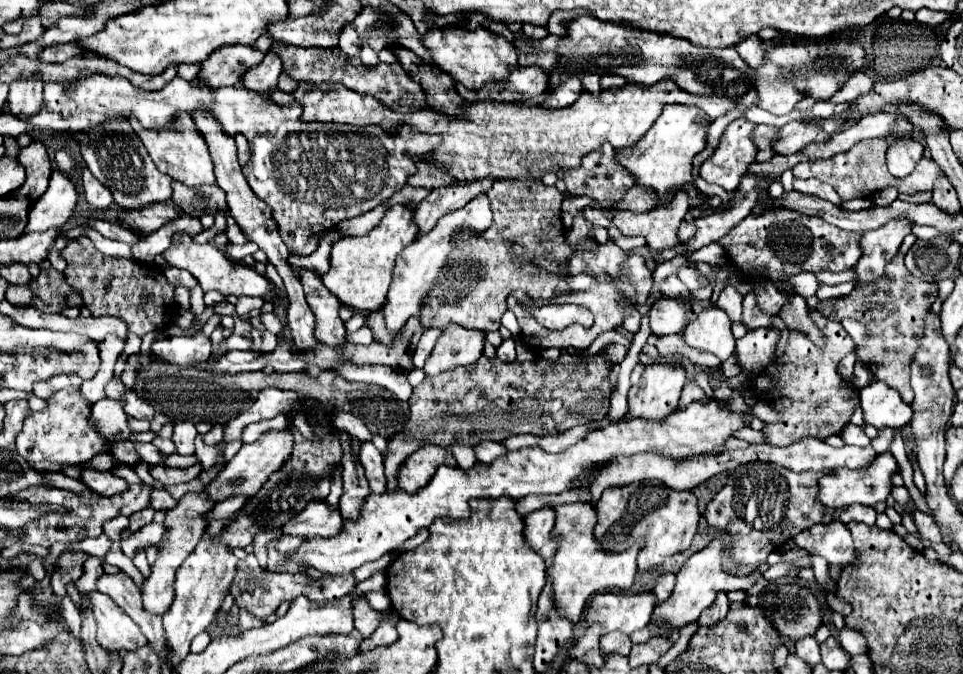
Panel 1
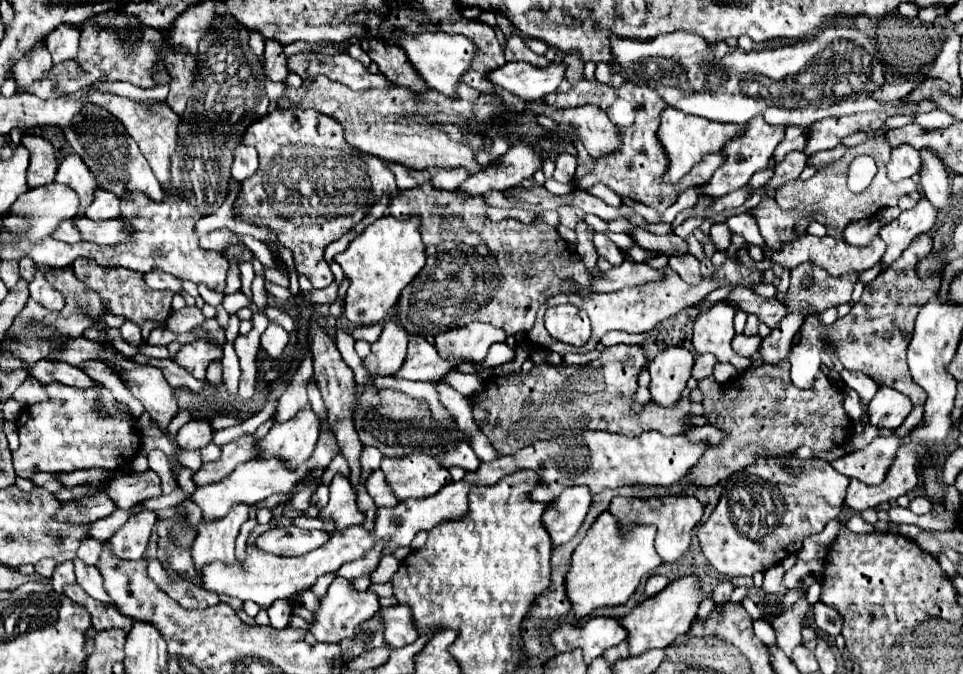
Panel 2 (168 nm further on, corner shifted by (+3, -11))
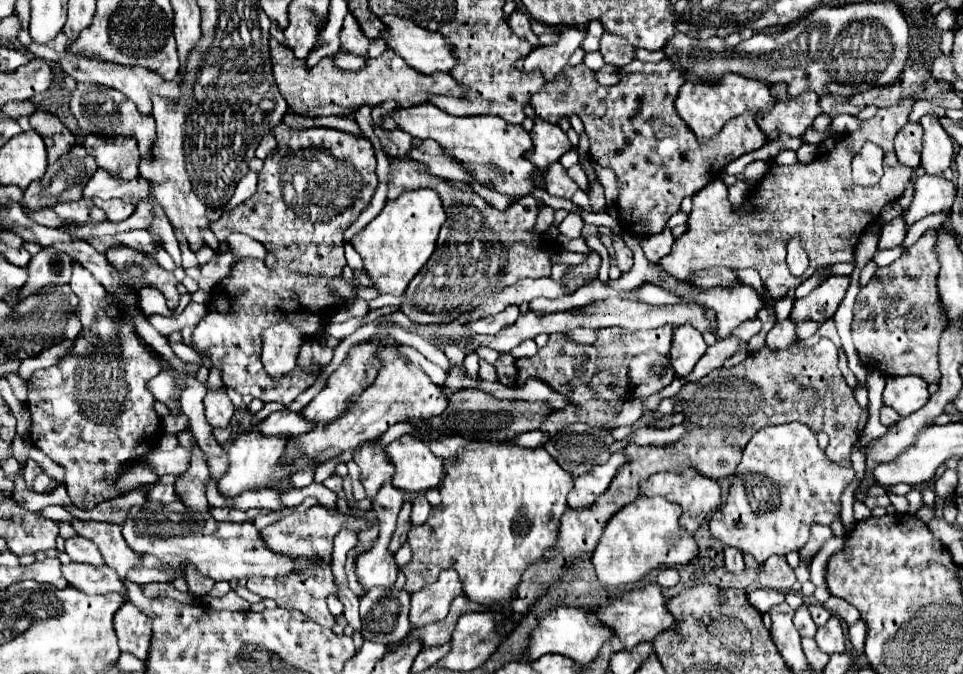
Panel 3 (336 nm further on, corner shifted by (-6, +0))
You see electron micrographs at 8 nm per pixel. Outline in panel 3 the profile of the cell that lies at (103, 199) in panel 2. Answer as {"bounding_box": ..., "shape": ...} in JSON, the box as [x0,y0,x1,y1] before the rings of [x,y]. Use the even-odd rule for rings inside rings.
{"bounding_box":[93,199,135,221],"shape":[[[121,199],[93,201],[93,203],[95,203],[97,207],[101,207],[101,209],[107,213],[107,219],[109,219],[109,221],[123,221],[123,219],[127,219],[127,217],[135,211],[133,205],[129,205],[129,203],[121,201]]]}

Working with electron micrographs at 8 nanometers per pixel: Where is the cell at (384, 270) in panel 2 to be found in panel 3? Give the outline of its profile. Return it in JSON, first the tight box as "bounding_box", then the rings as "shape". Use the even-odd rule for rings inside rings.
{"bounding_box":[351,189,445,295],"shape":[[[417,189],[403,193],[395,201],[387,201],[383,211],[351,239],[351,245],[365,263],[365,273],[381,295],[403,295],[403,289],[407,289],[411,277],[417,275],[435,251],[437,233],[443,221],[445,213],[439,195],[433,189]]]}

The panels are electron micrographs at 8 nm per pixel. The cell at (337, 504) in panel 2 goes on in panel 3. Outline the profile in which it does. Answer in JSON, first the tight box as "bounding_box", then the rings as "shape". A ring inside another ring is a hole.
{"bounding_box":[353,443,391,501],"shape":[[[363,443],[359,449],[355,449],[353,453],[353,461],[359,465],[361,469],[361,481],[365,477],[365,491],[367,491],[367,499],[373,501],[373,497],[377,495],[379,487],[391,479],[391,465],[387,465],[387,457],[383,457],[383,449],[381,451],[373,451],[369,447],[369,443]]]}

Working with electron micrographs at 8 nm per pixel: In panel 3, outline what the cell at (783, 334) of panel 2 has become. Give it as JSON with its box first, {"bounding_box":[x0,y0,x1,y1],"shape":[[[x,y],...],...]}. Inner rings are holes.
{"bounding_box":[789,275,849,325],"shape":[[[831,275],[829,279],[825,279],[819,289],[811,291],[807,297],[795,299],[793,309],[789,319],[797,325],[803,323],[807,319],[823,323],[829,317],[835,315],[845,291],[849,287],[849,277],[839,277],[839,275]]]}

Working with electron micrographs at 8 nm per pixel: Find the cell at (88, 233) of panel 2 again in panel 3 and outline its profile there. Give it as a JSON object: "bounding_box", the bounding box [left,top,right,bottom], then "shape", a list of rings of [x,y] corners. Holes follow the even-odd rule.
{"bounding_box":[53,199,107,223],"shape":[[[79,199],[75,203],[59,203],[53,209],[65,221],[91,221],[91,223],[101,223],[101,221],[107,219],[105,213],[103,213],[103,209],[99,209],[91,201],[83,201],[83,199]]]}

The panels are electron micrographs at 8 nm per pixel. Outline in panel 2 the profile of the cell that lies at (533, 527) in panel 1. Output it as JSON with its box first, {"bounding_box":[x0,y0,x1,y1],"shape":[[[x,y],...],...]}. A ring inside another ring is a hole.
{"bounding_box":[544,486,592,546],"shape":[[[570,486],[554,502],[554,508],[546,510],[544,524],[554,546],[568,542],[578,532],[588,514],[590,502],[592,502],[592,492],[588,488]]]}

